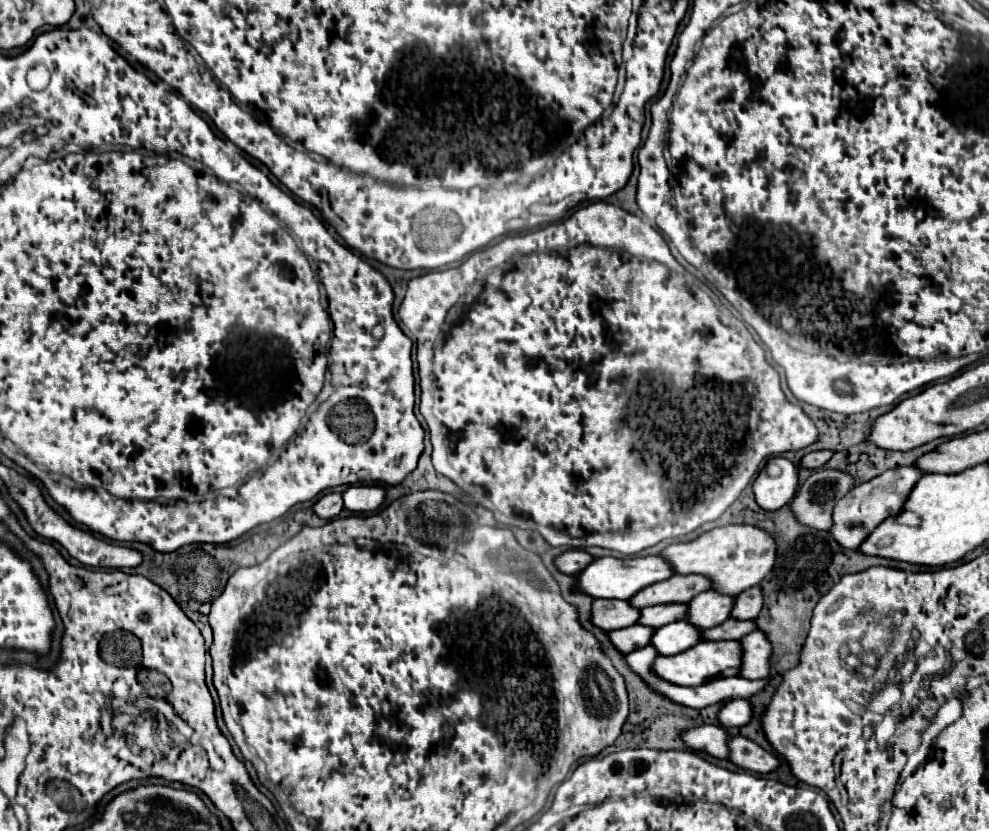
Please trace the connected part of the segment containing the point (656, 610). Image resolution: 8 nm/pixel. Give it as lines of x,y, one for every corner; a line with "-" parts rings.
663,603
663,605
653,605
653,607
641,609
639,623
659,629
659,627
663,627
663,625
667,625
667,623
685,619
687,613
689,613
689,605
687,605
687,603

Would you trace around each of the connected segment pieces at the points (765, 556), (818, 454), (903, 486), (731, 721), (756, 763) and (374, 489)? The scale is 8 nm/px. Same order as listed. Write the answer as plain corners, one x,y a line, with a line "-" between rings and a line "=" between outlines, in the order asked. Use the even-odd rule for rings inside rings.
725,525
701,533
693,541
673,543
661,551
669,563
675,565
675,573
701,573
715,581
715,589
727,595
739,595
741,591
759,585
773,569
777,559
777,541
765,529
753,525
=
825,449
825,451
813,451
813,453
807,453
807,455
801,459
799,465
809,467
809,469
817,469
817,467
825,465
831,457
833,457
833,451
829,451
829,449
=
909,465
909,467
897,467
891,471
885,471
879,477
857,485
835,507
835,515
833,515
835,525
831,529
831,535
835,537
835,541
847,549
857,549
867,539
867,535
871,535
875,527
879,527
889,517
897,517
903,511
907,495
913,491
913,487
921,477
923,477
923,471
915,465
=
733,699
719,711
719,721
725,727
743,727
753,719
753,707
747,699
=
737,735
735,739
731,739
731,755
729,759
747,769
747,771
755,771
755,773
771,773
775,771
781,761
773,751
767,751
763,747
759,747
757,743
753,743
747,737
=
353,485
343,493
345,509
355,513
377,511
385,501
385,487
381,485

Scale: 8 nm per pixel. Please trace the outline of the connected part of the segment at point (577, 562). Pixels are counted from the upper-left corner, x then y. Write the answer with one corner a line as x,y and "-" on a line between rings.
571,549
571,551
565,551
557,557
557,567
559,571
563,573
569,573
569,575
577,575
579,571
583,571
587,565
591,565
595,557
589,555
587,551
581,551
581,549

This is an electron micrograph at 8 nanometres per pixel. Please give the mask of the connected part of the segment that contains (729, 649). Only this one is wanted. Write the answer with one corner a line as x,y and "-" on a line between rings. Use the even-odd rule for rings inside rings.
699,641
695,647
679,653
679,655
671,655
671,657
661,655
659,659
655,659
655,673
671,683
695,687
695,685
703,685
705,681
715,679
715,677
739,675
741,663
743,663
741,641

